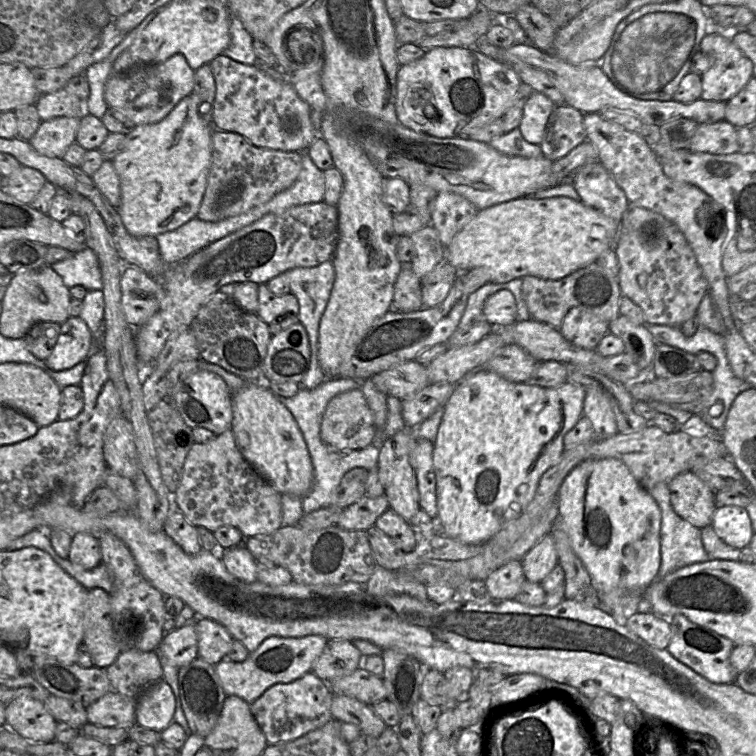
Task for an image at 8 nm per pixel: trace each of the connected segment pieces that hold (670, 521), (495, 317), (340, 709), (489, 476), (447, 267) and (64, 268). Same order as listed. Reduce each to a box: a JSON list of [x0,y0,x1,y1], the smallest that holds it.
[[648,482,710,579],[482,290,516,326],[331,694,387,738],[432,368,585,544],[421,261,458,308],[50,248,103,290]]

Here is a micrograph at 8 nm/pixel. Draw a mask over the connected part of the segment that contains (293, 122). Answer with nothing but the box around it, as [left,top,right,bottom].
[209,54,319,152]

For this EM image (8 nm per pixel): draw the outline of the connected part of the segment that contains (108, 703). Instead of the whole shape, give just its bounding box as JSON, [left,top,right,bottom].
[86,692,137,729]

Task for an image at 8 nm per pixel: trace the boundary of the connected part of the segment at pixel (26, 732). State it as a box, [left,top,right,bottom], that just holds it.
[5,697,57,743]

